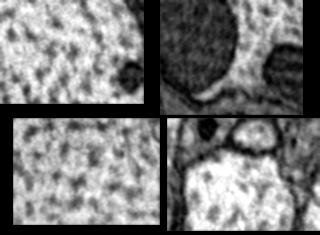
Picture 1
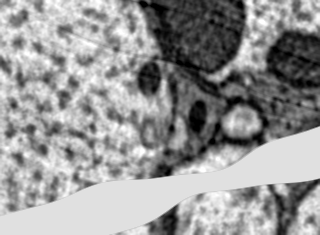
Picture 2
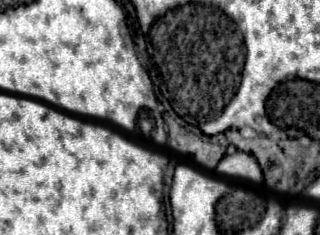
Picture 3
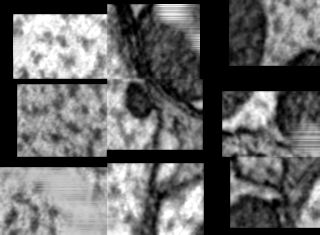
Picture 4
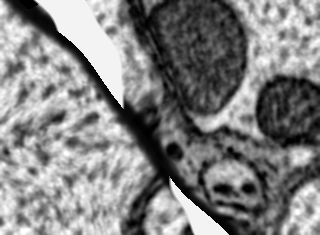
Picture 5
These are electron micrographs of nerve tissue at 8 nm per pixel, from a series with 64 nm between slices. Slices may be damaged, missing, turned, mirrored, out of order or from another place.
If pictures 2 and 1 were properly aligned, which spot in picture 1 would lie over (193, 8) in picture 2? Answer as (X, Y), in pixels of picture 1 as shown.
(185, 25)

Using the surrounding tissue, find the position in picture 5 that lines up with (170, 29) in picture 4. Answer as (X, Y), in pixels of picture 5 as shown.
(184, 27)

